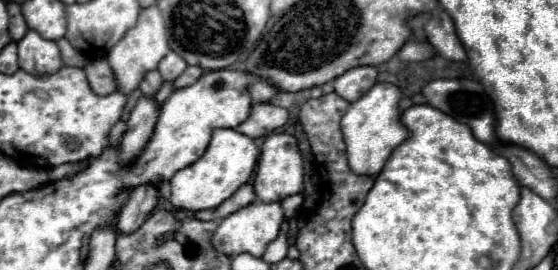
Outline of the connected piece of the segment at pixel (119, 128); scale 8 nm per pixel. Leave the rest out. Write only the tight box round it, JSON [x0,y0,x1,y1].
[109,120,126,147]

